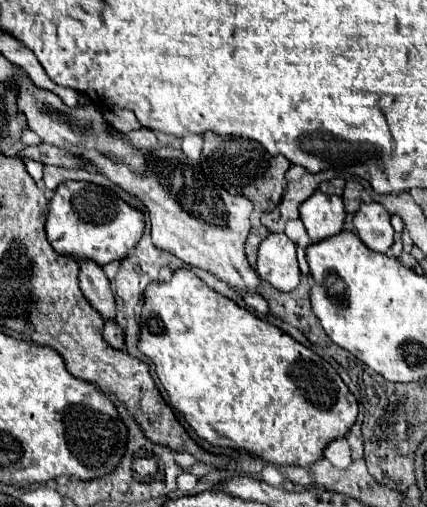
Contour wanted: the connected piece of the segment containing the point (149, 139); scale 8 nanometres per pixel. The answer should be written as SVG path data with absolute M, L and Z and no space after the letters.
M143 127L126 133L124 139L126 139L128 143L134 143L134 147L140 147L142 153L144 153L144 149L153 149L157 141L154 131Z

